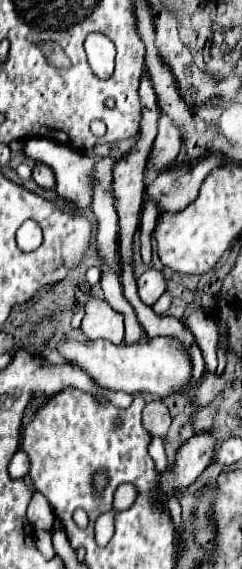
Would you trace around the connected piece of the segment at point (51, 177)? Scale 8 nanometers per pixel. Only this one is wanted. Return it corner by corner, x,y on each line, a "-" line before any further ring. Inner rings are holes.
37,163
33,169
33,179
37,185
41,185
43,189
55,189
55,173
51,167
47,167
45,163

